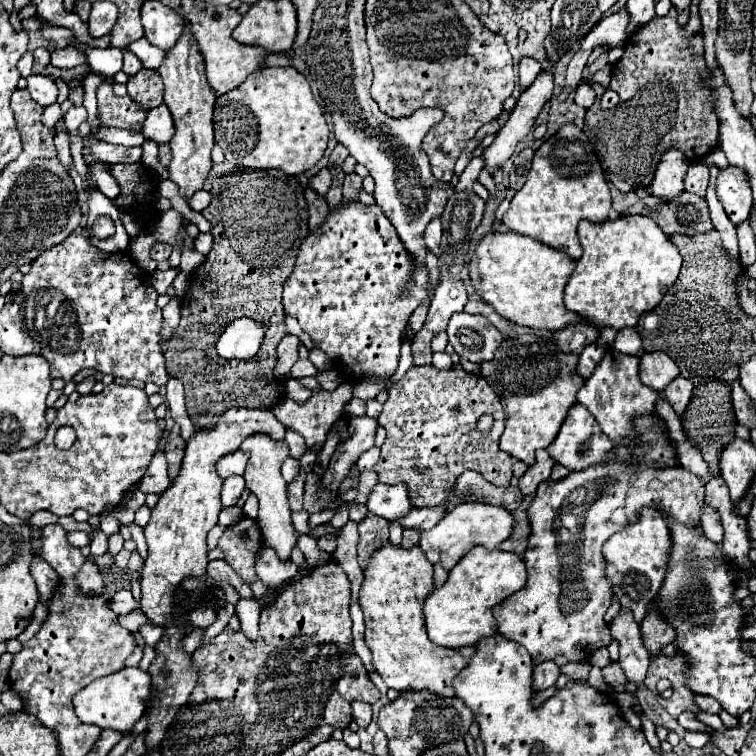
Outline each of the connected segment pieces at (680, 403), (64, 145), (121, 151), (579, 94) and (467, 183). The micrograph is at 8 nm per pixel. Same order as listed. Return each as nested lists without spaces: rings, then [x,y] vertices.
[[[677,376],[673,382],[667,384],[667,388],[663,390],[667,402],[673,406],[673,410],[677,414],[683,414],[689,398],[691,398],[691,390],[693,390],[693,384],[691,380],[683,378],[683,376]]]
[[[57,132],[55,136],[55,146],[57,146],[57,158],[61,160],[61,164],[65,168],[69,168],[71,164],[71,154],[69,154],[69,138],[65,132]]]
[[[84,137],[83,147],[90,149],[94,156],[105,164],[125,163],[131,164],[141,160],[142,148],[125,147],[123,145],[109,144],[95,138]]]
[[[585,82],[585,84],[581,84],[579,88],[577,88],[577,92],[575,92],[575,104],[577,106],[583,106],[583,108],[591,108],[591,104],[595,102],[595,92],[593,92],[593,88]]]
[[[481,156],[478,157],[473,158],[461,174],[461,179],[455,187],[455,193],[461,191],[473,192],[472,186],[478,180],[479,174],[484,166],[484,160]]]

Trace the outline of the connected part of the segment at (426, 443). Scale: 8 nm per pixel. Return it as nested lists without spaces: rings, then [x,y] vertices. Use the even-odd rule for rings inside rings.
[[[433,364],[413,366],[399,382],[389,388],[389,400],[385,402],[377,422],[387,430],[387,438],[381,446],[381,458],[373,470],[379,474],[379,482],[383,484],[407,484],[413,508],[445,504],[455,490],[459,474],[465,470],[479,472],[493,486],[509,486],[513,478],[513,458],[507,452],[501,452],[497,444],[505,426],[503,404],[481,374],[471,374],[463,366],[453,366],[449,370],[439,370]],[[483,414],[493,416],[493,428],[487,434],[477,432],[477,420]]]

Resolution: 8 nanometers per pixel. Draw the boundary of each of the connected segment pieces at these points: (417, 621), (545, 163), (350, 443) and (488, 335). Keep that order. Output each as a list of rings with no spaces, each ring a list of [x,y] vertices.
[[[389,542],[383,544],[369,560],[369,566],[365,568],[365,580],[359,594],[359,604],[365,614],[365,644],[369,646],[373,654],[373,666],[377,668],[379,676],[385,680],[389,688],[395,690],[429,690],[439,696],[455,696],[455,690],[451,686],[453,678],[469,664],[467,658],[463,658],[457,650],[439,648],[435,646],[425,630],[425,616],[423,616],[423,602],[427,594],[435,590],[433,584],[433,564],[427,560],[425,552],[415,546],[411,550],[403,550],[403,546],[395,548]]]
[[[567,124],[535,152],[527,182],[511,200],[511,208],[503,216],[503,224],[513,232],[531,236],[559,252],[565,252],[569,258],[579,260],[583,252],[577,240],[579,220],[605,222],[609,212],[611,192],[595,150],[577,126]]]
[[[355,416],[349,420],[349,438],[337,446],[327,472],[321,478],[321,488],[331,494],[339,492],[341,482],[347,478],[357,458],[373,446],[377,422],[369,416]]]
[[[465,312],[451,316],[447,336],[455,352],[475,364],[491,360],[503,340],[501,332],[485,316],[471,316]]]

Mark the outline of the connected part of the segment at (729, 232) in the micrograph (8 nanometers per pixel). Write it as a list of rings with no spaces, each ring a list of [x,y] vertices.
[[[711,166],[711,182],[709,182],[709,188],[707,188],[707,204],[709,204],[709,212],[711,212],[711,222],[713,222],[715,230],[721,234],[721,240],[723,240],[723,246],[725,246],[729,258],[739,260],[739,248],[737,248],[737,238],[735,238],[735,224],[729,220],[729,216],[723,210],[723,206],[715,198],[715,174],[717,172],[719,172],[719,168]]]

